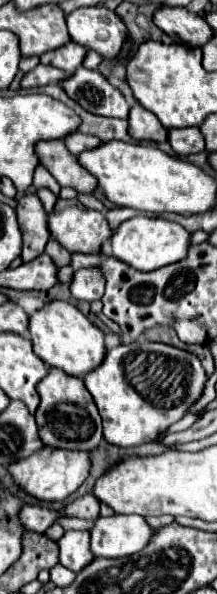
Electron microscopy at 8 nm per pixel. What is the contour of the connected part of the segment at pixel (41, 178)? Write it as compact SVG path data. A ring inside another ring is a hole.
M38 166L36 172L34 172L34 188L36 188L36 190L48 188L48 190L52 190L56 196L58 196L58 192L60 192L60 184L52 178L52 174L50 174L44 166Z

